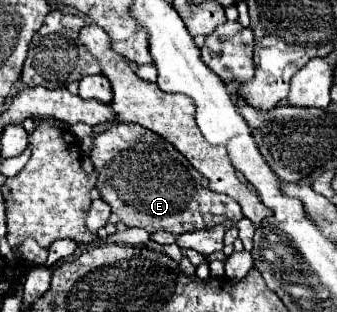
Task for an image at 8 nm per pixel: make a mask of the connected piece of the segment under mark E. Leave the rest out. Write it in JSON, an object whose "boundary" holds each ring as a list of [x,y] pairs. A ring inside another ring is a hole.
{"boundary":[[[113,123],[105,133],[93,135],[93,139],[95,139],[95,145],[89,157],[99,173],[97,189],[101,193],[101,199],[111,205],[113,213],[117,213],[127,227],[141,227],[147,233],[167,229],[175,235],[181,235],[189,229],[191,231],[213,229],[215,225],[221,225],[227,219],[235,219],[235,223],[243,219],[239,205],[231,197],[213,193],[207,187],[209,181],[195,167],[191,167],[191,163],[169,141],[155,135],[153,131],[141,125],[133,125],[133,123]]]}

